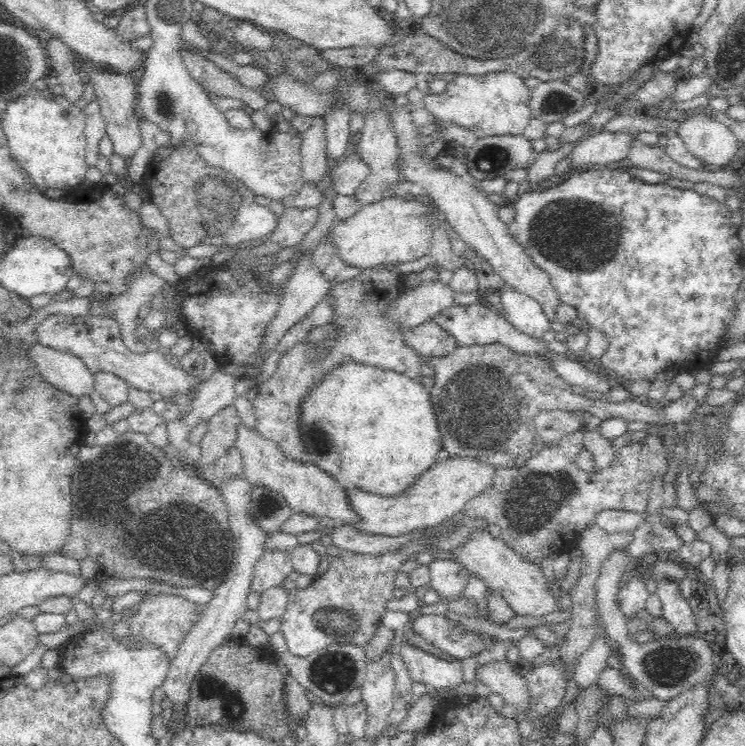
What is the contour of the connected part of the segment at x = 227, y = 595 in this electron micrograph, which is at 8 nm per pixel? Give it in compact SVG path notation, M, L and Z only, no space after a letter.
M244 478L238 480L230 480L230 484L224 488L224 500L228 510L234 514L230 518L230 528L232 528L232 536L234 536L234 562L230 572L226 574L226 580L218 586L218 590L214 592L212 602L206 608L206 616L202 618L202 622L190 630L190 636L186 638L186 642L182 644L182 648L178 650L176 658L170 662L168 674L164 678L164 690L166 696L174 702L174 716L178 718L178 726L180 730L184 730L184 722L180 722L184 718L184 714L180 712L188 700L188 688L192 684L192 678L196 678L198 670L202 668L202 664L208 660L210 652L224 644L230 638L230 632L234 630L238 620L244 620L246 612L248 612L248 594L252 592L252 572L254 572L254 564L256 560L266 552L266 532L262 532L260 528L256 528L256 524L252 524L246 516L250 504L246 498L246 492L250 492L252 484L246 482Z

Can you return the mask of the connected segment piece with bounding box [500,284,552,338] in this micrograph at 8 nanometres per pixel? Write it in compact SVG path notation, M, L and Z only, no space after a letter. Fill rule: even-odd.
M510 284L500 290L500 296L506 310L504 318L510 320L514 328L536 338L542 338L550 330L552 320L550 316L546 316L546 310L536 298L512 288Z

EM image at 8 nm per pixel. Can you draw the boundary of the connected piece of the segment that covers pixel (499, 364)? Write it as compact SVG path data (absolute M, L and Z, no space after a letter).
M502 342L460 346L446 358L422 358L422 364L424 362L430 362L436 368L430 400L440 430L442 450L446 450L450 458L486 460L490 454L502 450L512 454L516 458L516 466L522 468L536 454L534 442L538 432L534 420L542 412L572 412L578 416L590 412L602 420L622 418L628 424L634 420L648 424L684 422L686 428L694 426L692 430L698 430L692 418L698 402L692 394L686 394L672 404L664 404L662 410L642 406L640 402L632 402L632 398L620 404L614 404L610 398L590 400L586 394L574 394L572 384L558 376L558 372L552 372L546 362L534 360L530 356L516 356Z

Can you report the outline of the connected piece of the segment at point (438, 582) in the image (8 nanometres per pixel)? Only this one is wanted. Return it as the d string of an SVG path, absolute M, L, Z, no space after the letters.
M434 560L430 562L430 586L446 602L452 596L464 594L470 582L470 572L456 560Z

